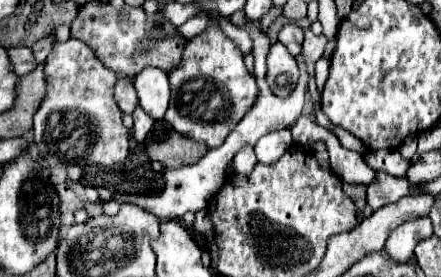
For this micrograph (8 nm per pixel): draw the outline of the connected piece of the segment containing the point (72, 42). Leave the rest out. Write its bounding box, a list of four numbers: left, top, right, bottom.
[34,38,128,180]

